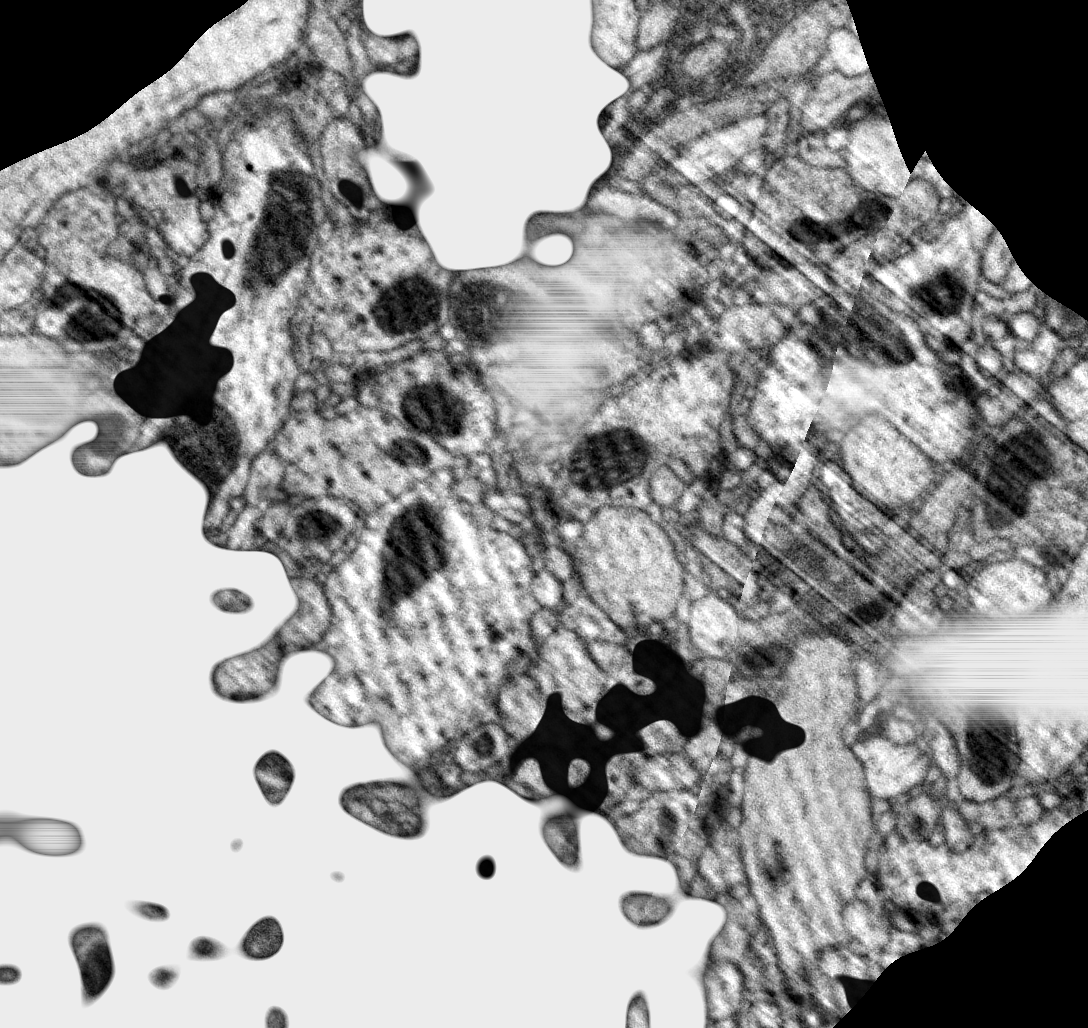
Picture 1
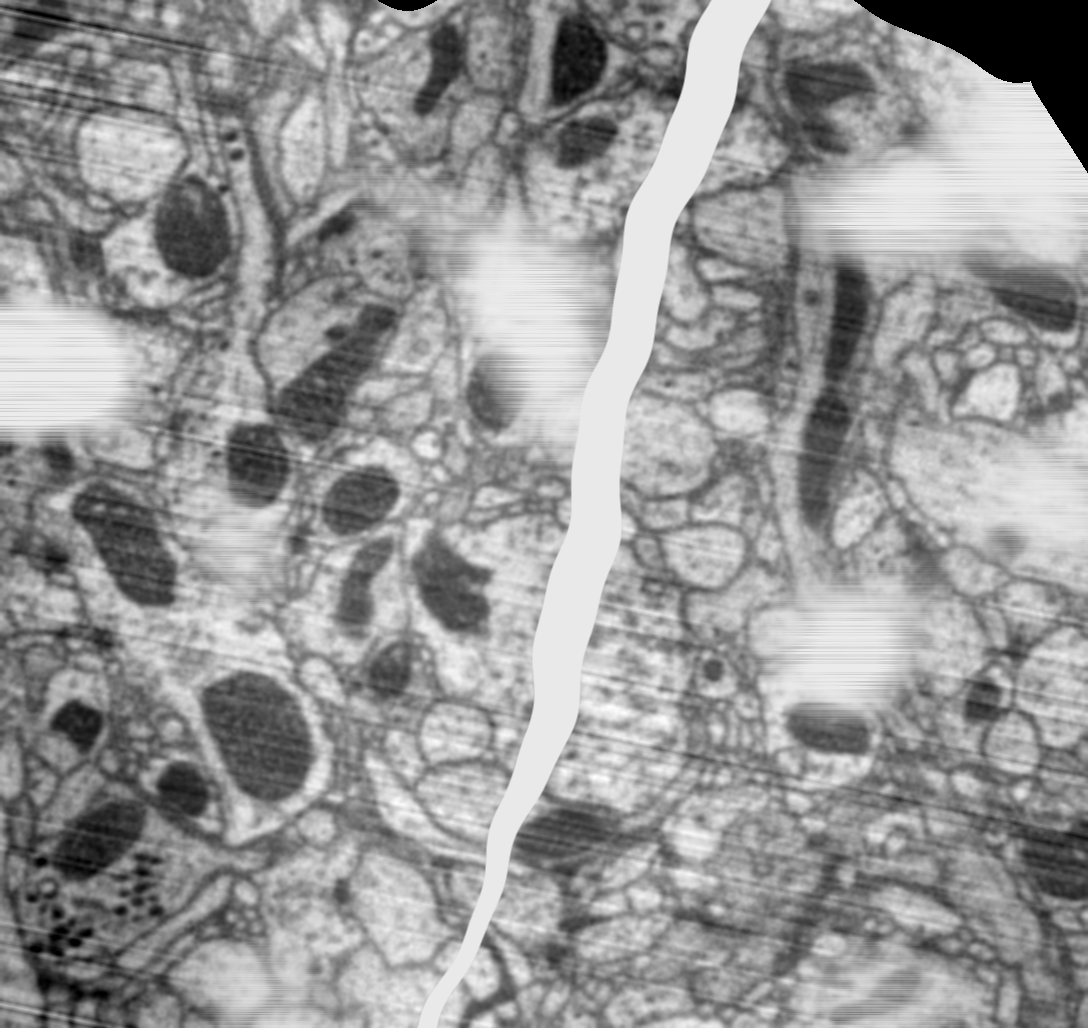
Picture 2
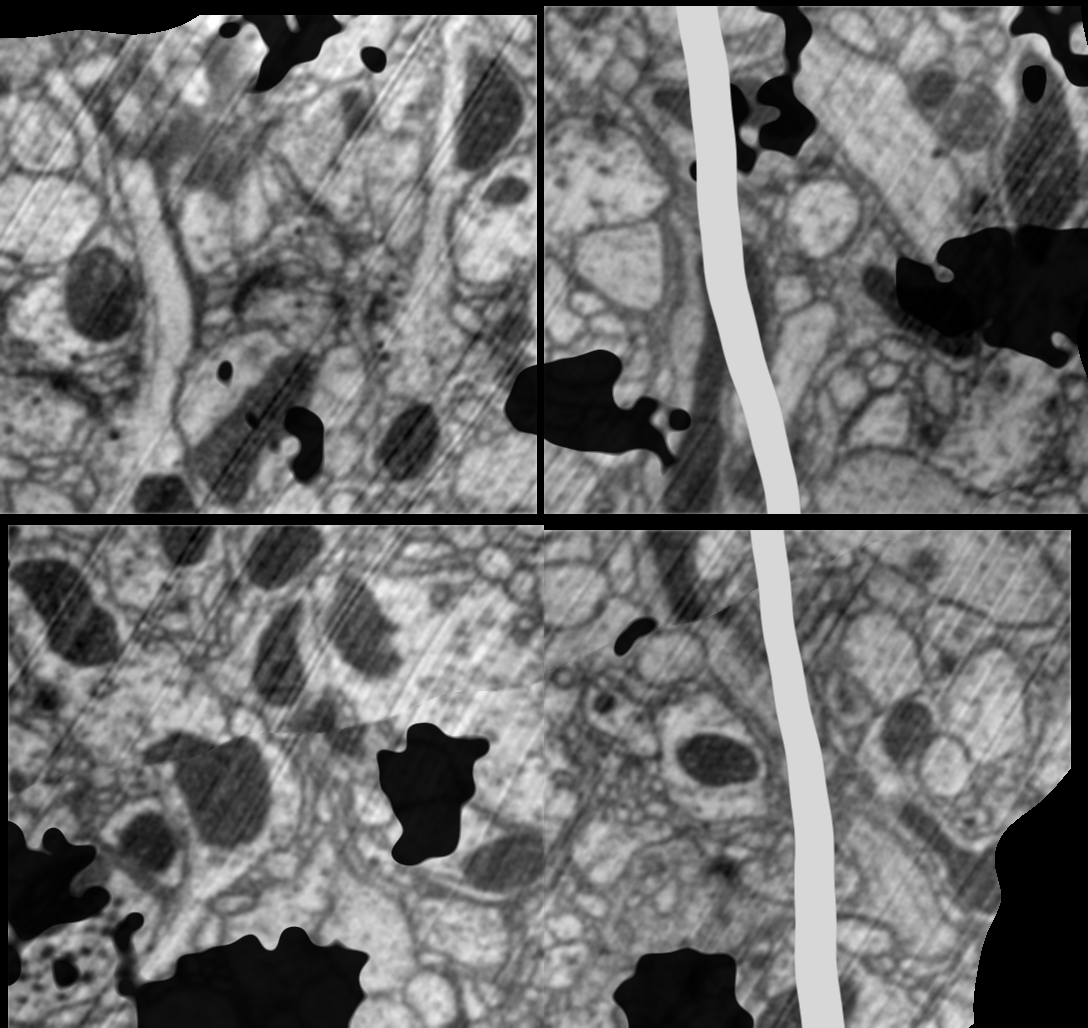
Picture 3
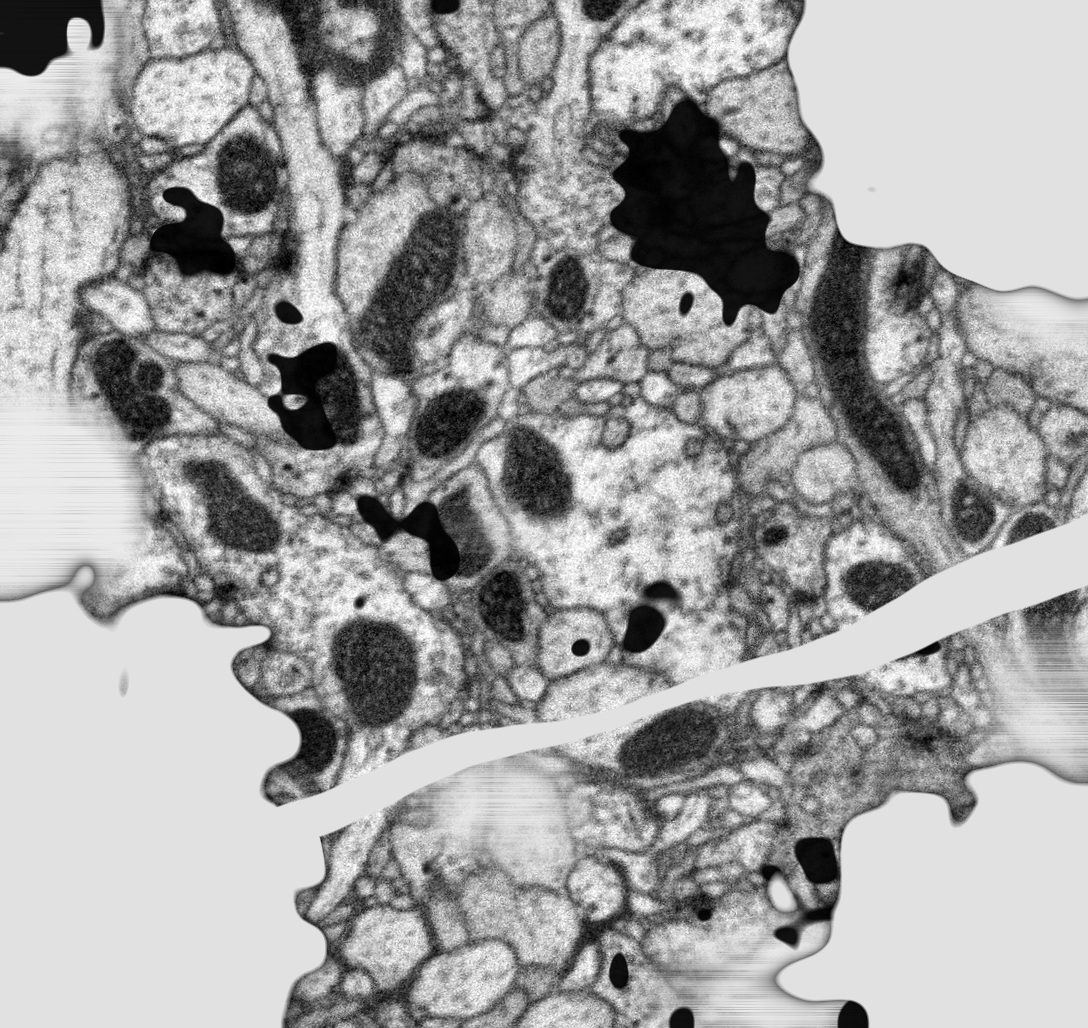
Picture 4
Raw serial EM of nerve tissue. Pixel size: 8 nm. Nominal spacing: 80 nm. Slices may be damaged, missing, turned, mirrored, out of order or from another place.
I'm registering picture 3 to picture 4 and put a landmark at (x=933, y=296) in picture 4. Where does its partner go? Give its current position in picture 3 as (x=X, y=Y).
(x=817, y=479)

